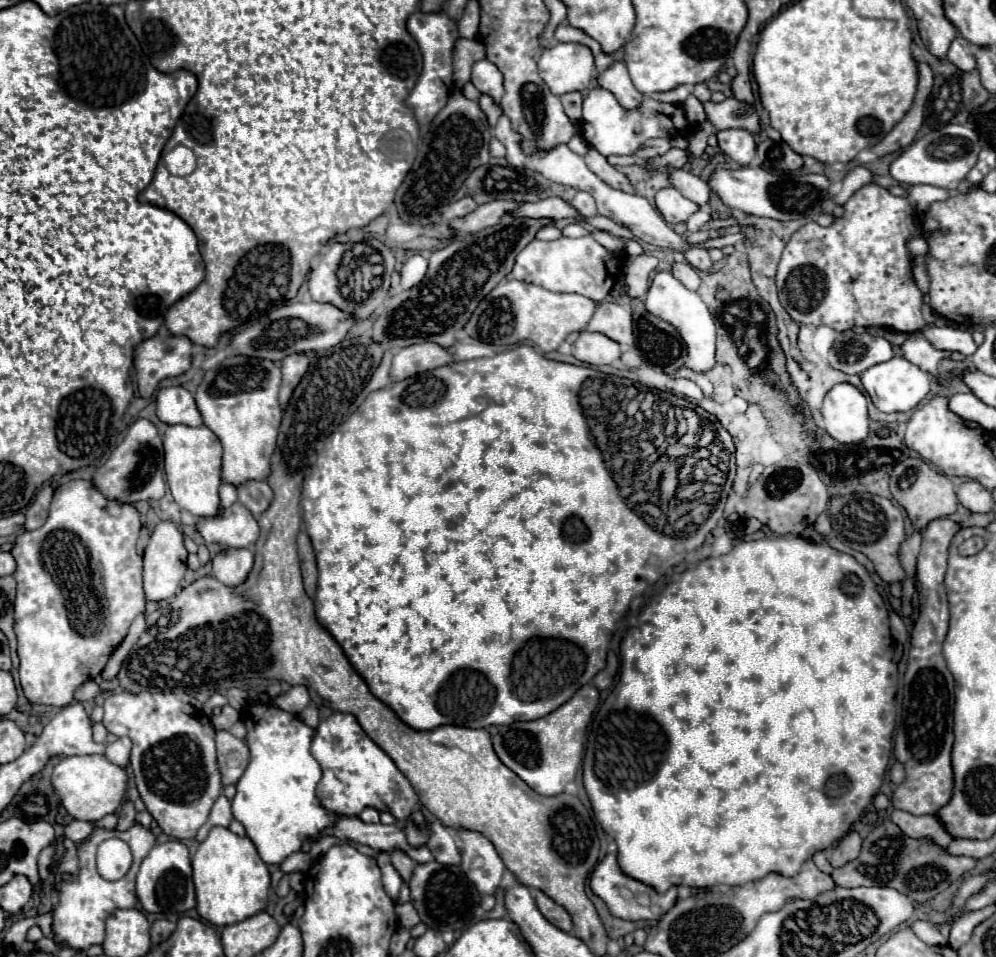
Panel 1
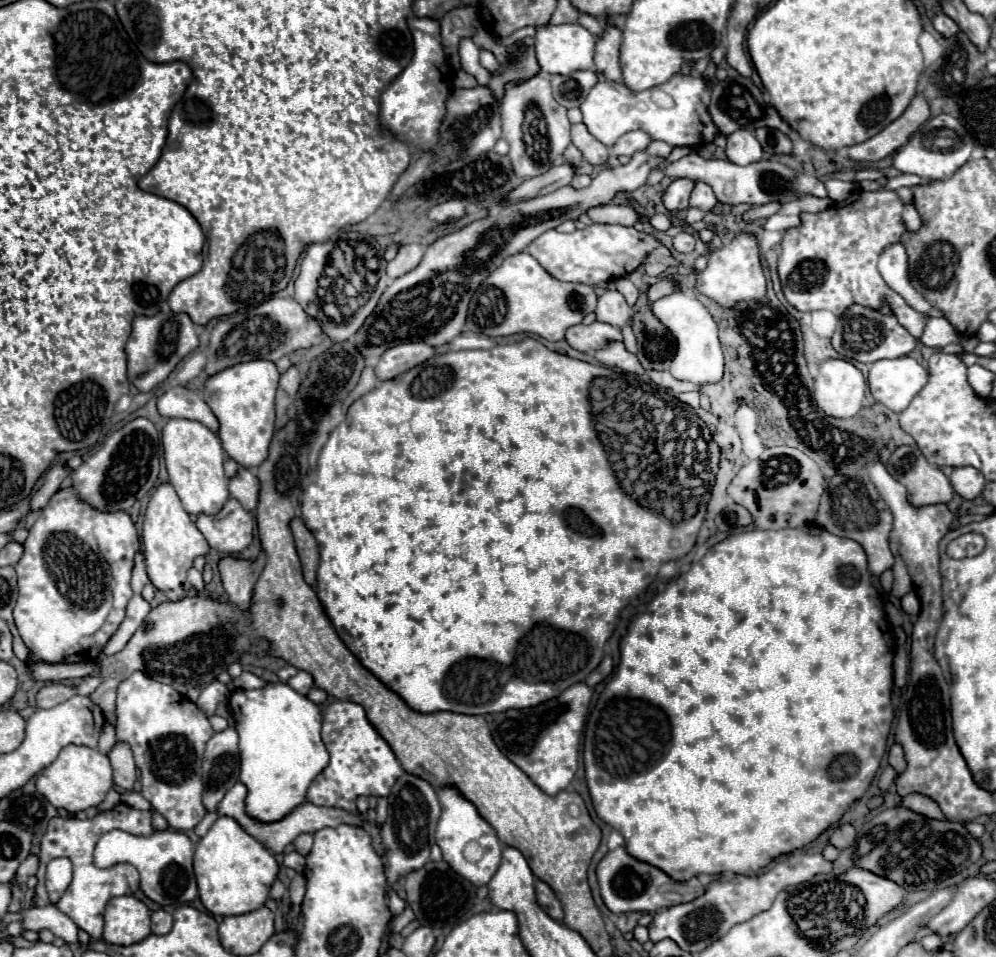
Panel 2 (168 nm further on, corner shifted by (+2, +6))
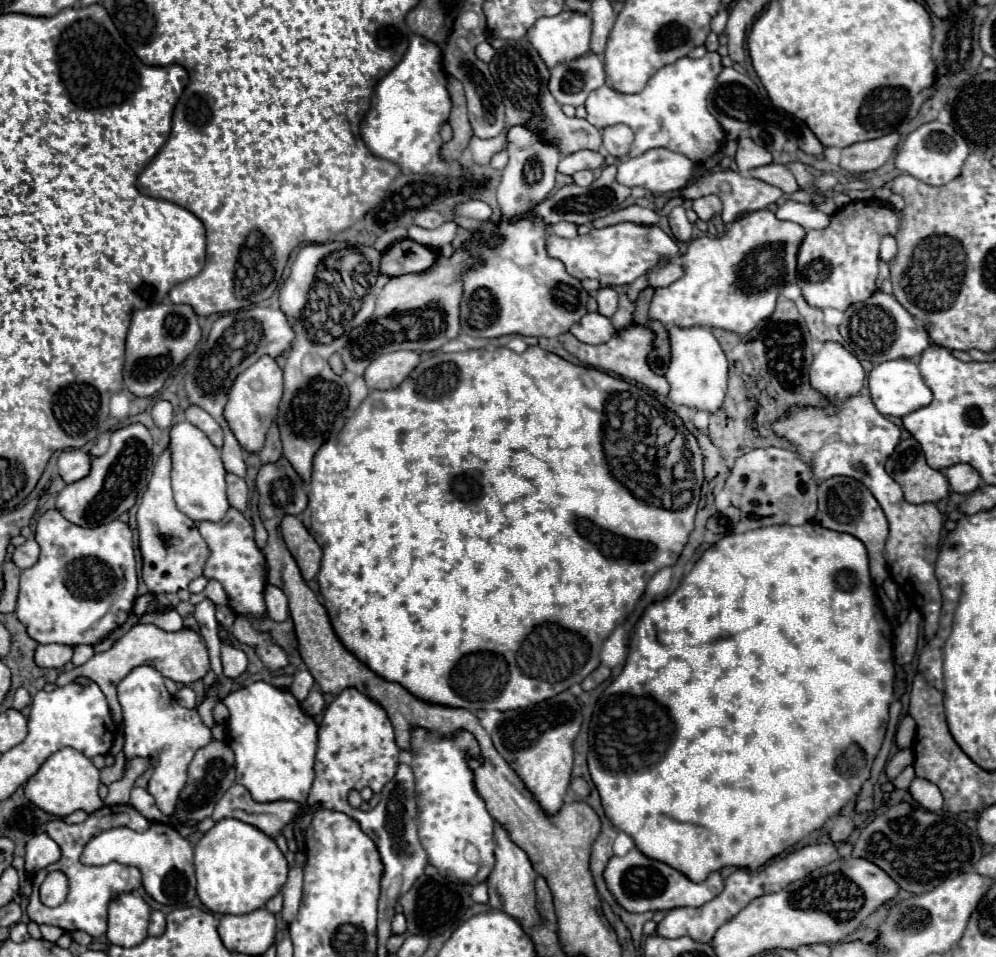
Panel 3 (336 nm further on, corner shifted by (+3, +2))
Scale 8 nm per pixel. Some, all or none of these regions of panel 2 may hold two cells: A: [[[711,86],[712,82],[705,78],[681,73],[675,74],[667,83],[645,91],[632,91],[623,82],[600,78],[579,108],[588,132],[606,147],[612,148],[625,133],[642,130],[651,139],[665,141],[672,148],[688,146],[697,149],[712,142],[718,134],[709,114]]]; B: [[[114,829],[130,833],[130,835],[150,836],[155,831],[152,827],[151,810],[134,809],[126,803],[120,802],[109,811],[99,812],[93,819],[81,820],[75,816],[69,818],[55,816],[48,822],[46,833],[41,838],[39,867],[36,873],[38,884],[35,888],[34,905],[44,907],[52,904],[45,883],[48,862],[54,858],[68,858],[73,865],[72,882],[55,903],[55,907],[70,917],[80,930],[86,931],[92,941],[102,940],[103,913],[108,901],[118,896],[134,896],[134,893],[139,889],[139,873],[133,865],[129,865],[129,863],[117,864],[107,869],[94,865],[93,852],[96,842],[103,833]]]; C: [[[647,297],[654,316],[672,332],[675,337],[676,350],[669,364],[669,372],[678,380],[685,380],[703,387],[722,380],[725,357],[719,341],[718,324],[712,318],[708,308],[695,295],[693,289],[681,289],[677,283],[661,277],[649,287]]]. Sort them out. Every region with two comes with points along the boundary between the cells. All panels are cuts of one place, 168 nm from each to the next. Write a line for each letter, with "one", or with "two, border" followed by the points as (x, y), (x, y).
A: one
B: one
C: two, border (678, 287), (664, 295), (650, 301)

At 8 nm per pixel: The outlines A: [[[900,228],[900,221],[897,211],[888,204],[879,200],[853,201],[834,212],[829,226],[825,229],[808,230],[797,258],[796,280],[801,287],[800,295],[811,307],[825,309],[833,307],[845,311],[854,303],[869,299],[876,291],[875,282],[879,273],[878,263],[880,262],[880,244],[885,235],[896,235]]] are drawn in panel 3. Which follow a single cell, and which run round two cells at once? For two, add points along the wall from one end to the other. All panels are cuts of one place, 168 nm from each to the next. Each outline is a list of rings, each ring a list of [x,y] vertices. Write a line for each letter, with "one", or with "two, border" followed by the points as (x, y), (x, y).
A: one

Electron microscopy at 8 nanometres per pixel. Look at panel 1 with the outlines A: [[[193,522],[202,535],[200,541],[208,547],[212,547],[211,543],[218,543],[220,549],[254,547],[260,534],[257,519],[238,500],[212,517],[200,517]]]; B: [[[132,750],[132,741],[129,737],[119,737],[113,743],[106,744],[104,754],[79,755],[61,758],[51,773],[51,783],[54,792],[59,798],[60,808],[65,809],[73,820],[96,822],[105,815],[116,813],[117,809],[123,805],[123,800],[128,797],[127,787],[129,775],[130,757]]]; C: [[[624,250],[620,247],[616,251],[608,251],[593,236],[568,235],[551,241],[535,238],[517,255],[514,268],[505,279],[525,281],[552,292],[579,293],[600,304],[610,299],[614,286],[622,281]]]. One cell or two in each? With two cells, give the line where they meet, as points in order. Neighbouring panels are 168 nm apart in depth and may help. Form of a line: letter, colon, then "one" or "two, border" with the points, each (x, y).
A: one
B: two, border (102, 754), (111, 762), (126, 769)
C: one

